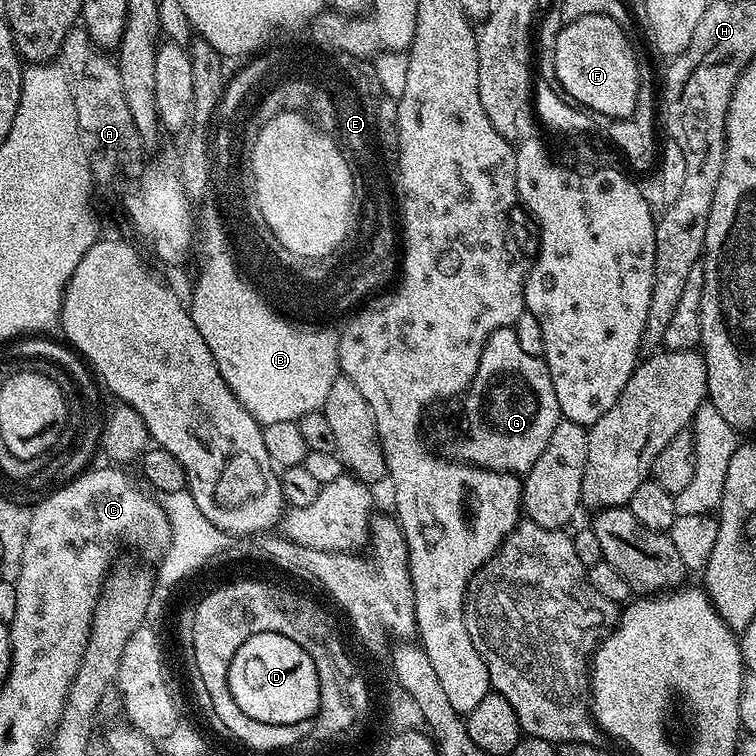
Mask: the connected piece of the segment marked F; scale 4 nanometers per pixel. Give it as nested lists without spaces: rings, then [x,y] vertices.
[[[578,16],[558,34],[555,69],[569,101],[601,118],[621,120],[638,102],[638,53],[628,41],[629,33],[608,16]]]

